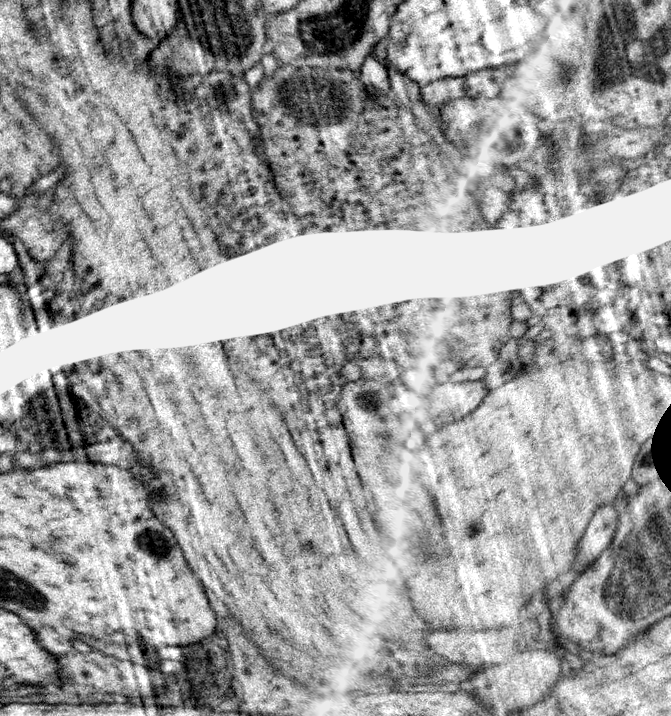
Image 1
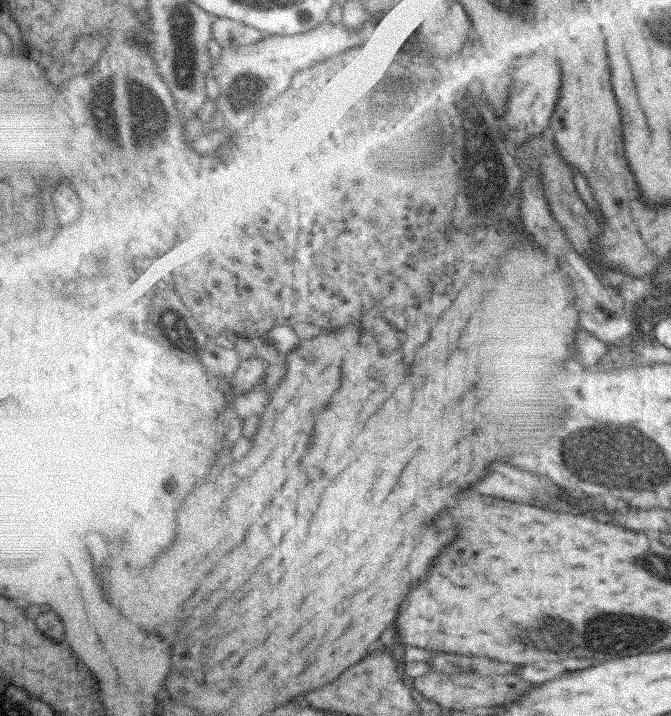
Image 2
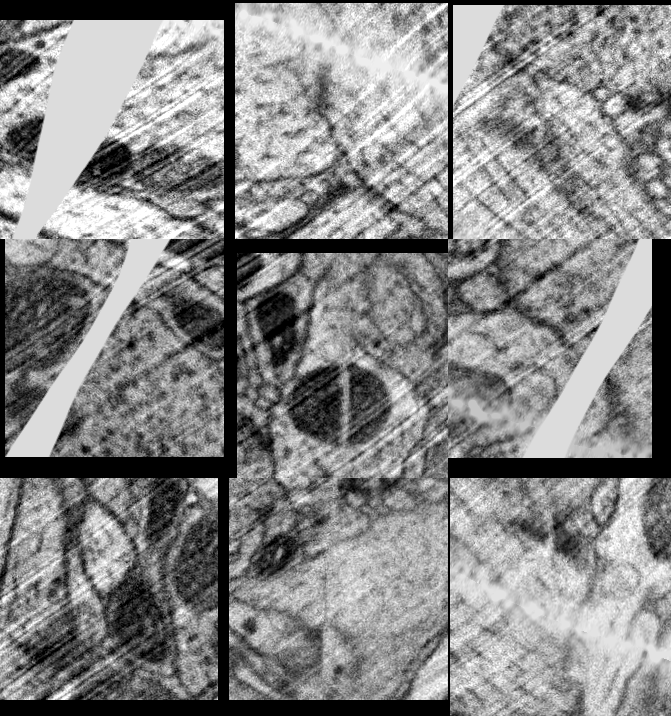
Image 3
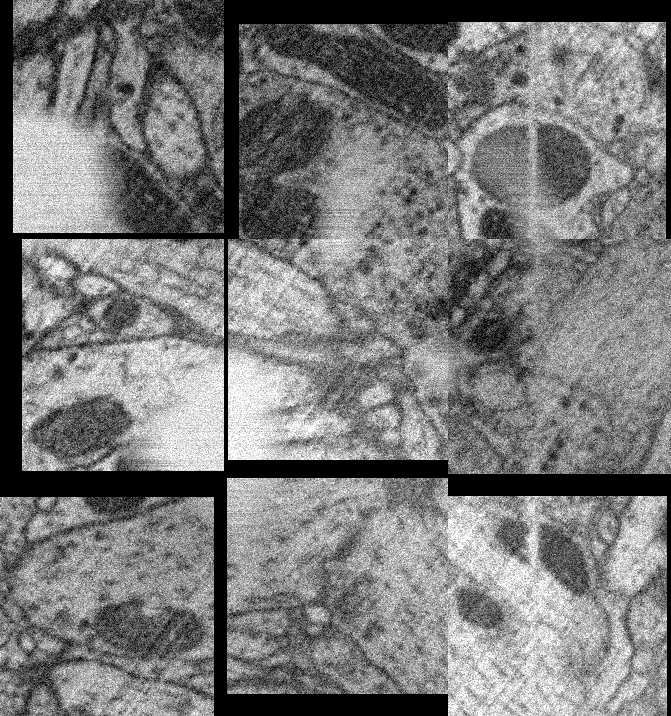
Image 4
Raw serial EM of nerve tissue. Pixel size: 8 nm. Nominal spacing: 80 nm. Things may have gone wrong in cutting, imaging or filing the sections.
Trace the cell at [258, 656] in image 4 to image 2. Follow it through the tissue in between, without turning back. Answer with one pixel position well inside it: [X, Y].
[455, 691]

